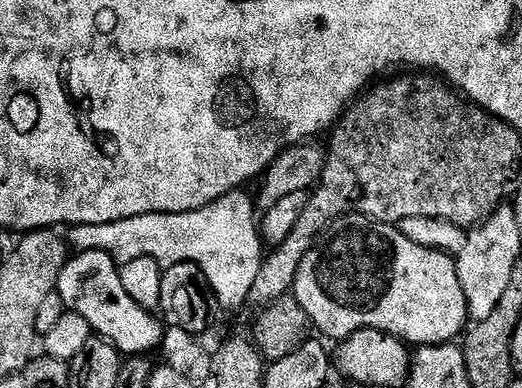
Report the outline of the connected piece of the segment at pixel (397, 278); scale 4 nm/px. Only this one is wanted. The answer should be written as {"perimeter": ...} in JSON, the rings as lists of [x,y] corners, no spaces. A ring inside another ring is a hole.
{"perimeter":[[[360,215],[354,216],[352,219],[338,220],[328,230],[324,240],[314,244],[311,252],[303,259],[303,263],[299,263],[291,293],[303,307],[303,311],[307,311],[312,328],[316,332],[318,329],[319,332],[326,333],[326,335],[321,334],[326,338],[337,337],[336,339],[344,339],[350,337],[352,333],[358,333],[360,329],[378,329],[384,333],[391,334],[393,337],[398,337],[400,341],[406,342],[413,347],[420,347],[422,345],[447,345],[456,342],[466,332],[467,326],[471,321],[469,308],[466,305],[463,289],[459,283],[457,263],[454,258],[450,257],[447,253],[440,253],[427,247],[419,247],[419,243],[411,243],[411,239],[403,239],[403,235],[397,230],[396,225],[367,223],[366,218]]]}

